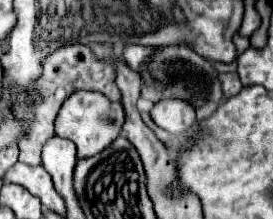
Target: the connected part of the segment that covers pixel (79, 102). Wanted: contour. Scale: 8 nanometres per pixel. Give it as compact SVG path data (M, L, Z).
M77 90L63 102L55 122L55 130L57 136L75 142L77 158L89 158L89 154L99 154L99 150L107 148L119 136L123 122L125 118L123 118L121 102L109 102L101 92Z

